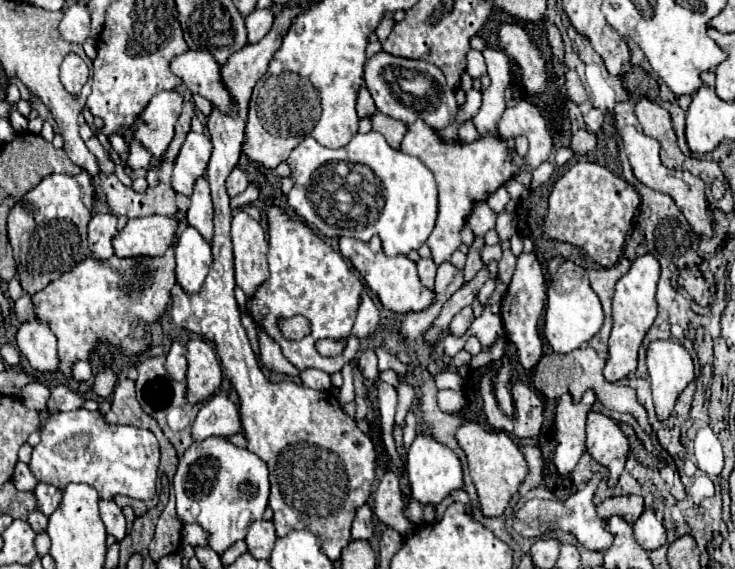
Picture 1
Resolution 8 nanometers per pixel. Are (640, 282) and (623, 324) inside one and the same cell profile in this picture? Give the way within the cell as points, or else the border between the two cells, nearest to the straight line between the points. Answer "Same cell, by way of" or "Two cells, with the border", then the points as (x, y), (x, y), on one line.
Same cell, by way of (642, 294)

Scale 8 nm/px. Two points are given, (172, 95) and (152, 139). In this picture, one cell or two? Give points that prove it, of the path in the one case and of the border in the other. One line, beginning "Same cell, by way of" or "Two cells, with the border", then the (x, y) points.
Same cell, by way of (156, 137)

